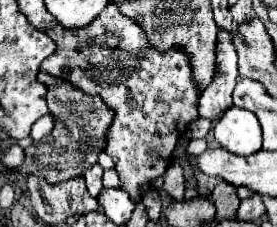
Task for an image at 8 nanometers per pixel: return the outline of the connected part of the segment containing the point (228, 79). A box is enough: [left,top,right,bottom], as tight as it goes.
[198,32,238,120]

